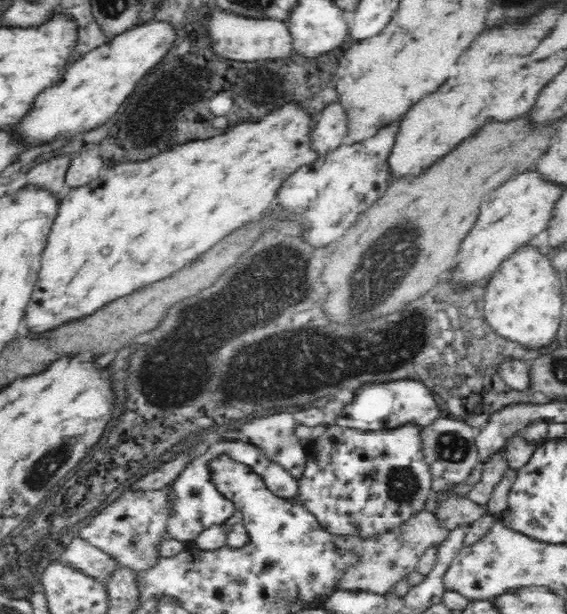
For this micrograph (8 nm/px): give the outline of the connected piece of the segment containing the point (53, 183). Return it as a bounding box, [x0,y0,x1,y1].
[26,153,71,201]

